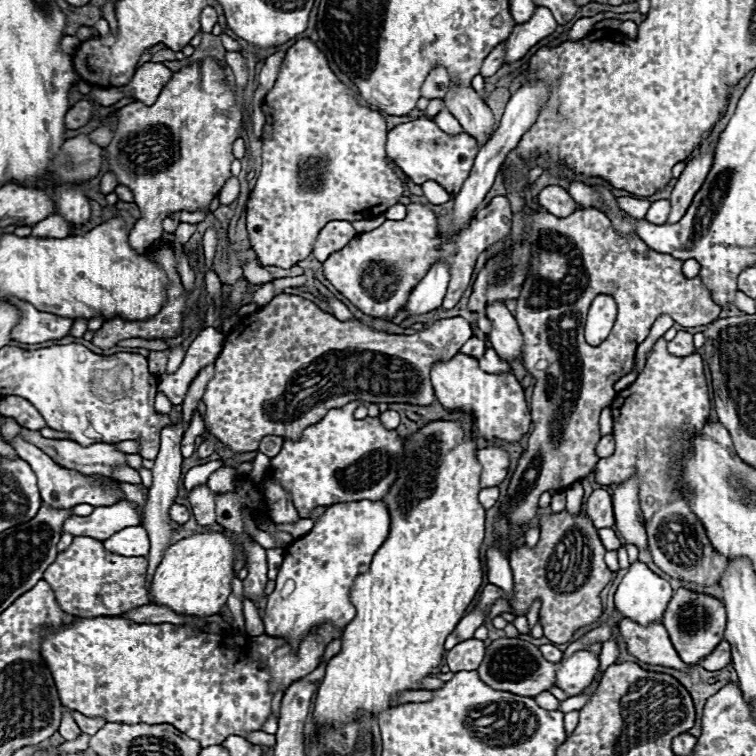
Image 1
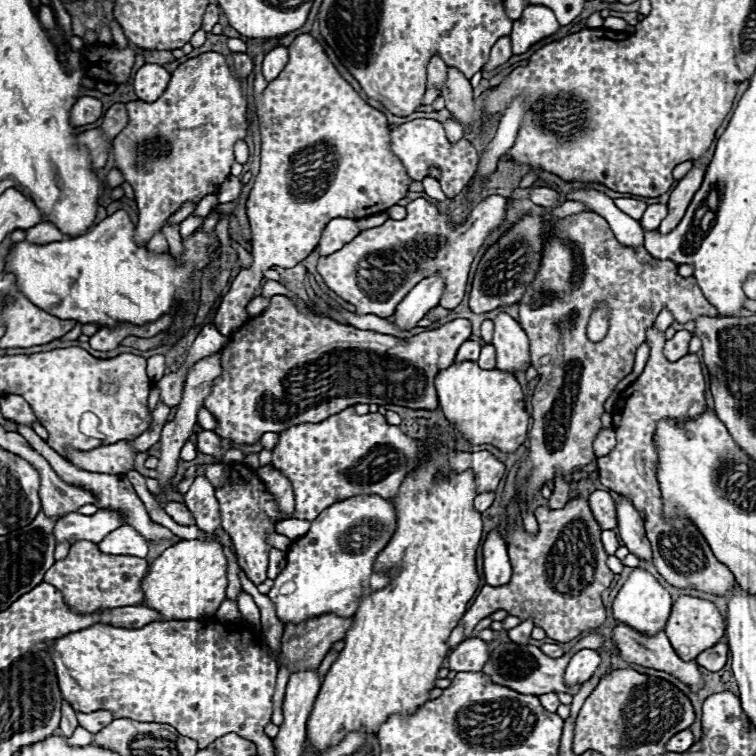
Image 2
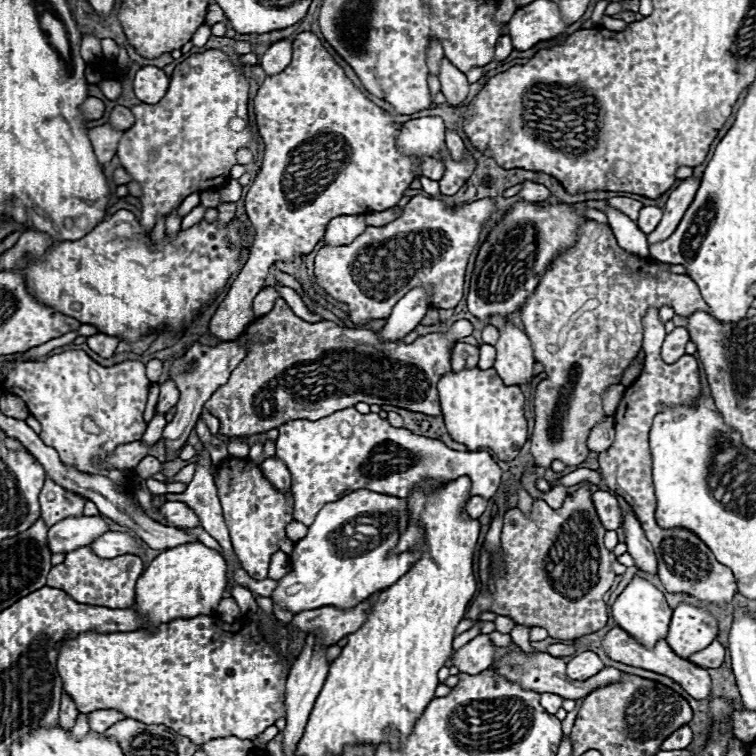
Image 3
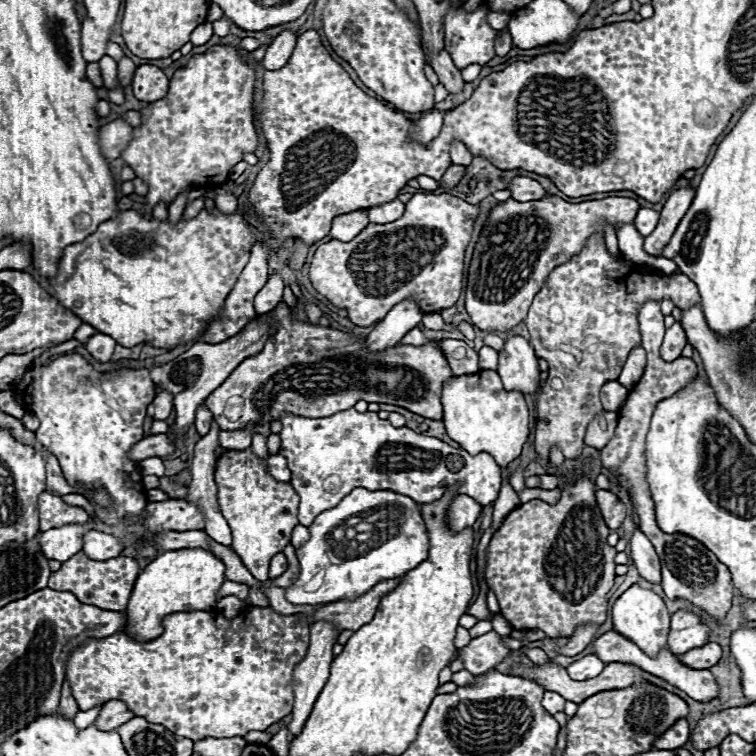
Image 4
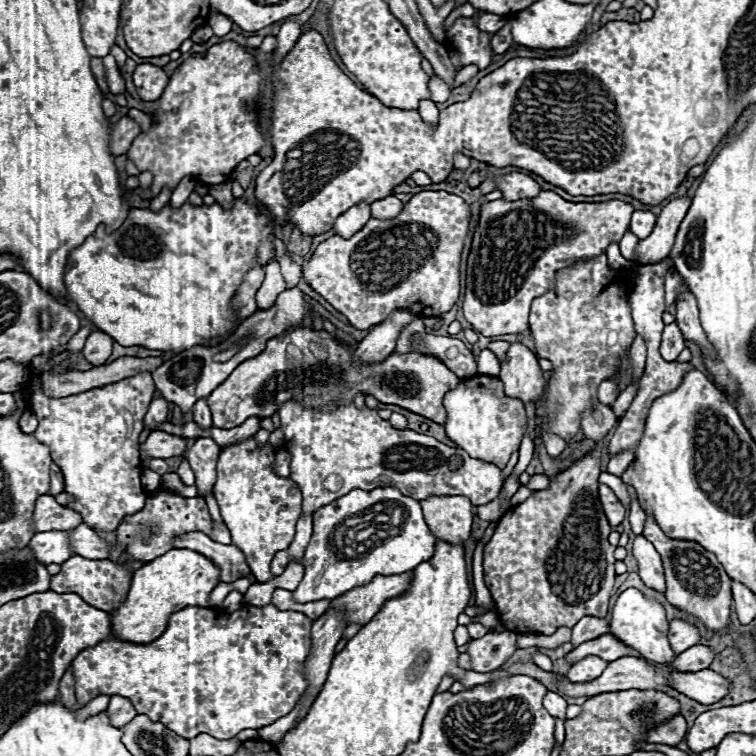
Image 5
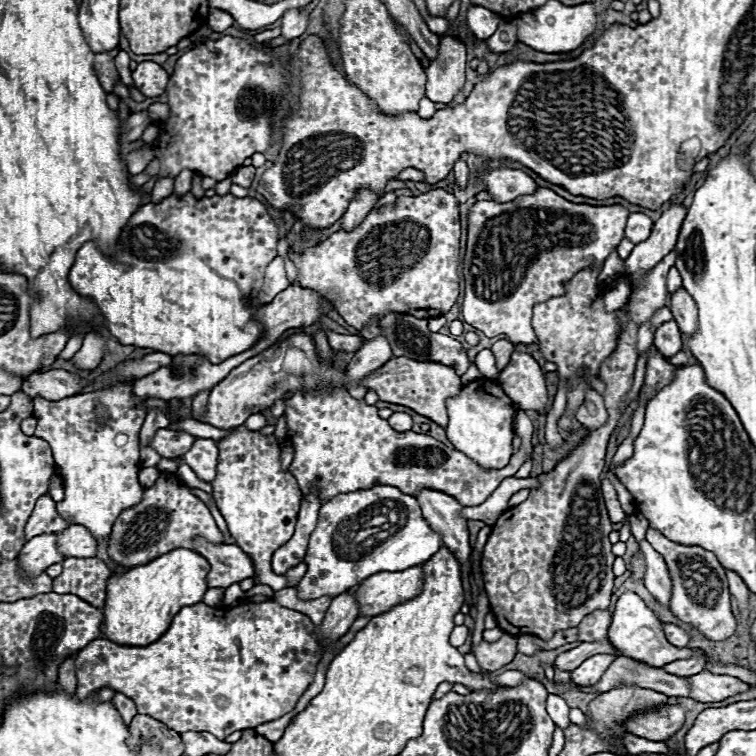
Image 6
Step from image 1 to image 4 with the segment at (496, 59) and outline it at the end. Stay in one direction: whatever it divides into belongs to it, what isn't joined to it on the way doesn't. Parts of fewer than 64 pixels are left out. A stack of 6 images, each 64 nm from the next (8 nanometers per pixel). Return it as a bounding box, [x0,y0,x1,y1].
[494,30,512,56]

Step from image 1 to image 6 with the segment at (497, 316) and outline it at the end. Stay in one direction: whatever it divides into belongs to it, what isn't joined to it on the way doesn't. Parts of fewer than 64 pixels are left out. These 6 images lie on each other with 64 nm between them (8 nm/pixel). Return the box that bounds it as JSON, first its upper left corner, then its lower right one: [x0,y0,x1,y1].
[498,352,550,414]

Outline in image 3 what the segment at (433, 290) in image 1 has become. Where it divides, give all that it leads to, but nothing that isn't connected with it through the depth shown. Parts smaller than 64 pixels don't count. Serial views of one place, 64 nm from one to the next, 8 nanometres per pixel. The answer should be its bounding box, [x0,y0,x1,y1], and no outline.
[378,288,428,342]

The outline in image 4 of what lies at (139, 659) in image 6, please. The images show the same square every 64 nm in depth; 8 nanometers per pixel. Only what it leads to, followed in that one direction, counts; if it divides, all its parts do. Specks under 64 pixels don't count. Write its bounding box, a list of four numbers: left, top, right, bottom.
[66,608,310,740]

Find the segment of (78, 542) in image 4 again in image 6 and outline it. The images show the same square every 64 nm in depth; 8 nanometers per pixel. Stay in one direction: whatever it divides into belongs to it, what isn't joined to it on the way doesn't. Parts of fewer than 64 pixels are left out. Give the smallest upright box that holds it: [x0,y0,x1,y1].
[16,534,64,580]

